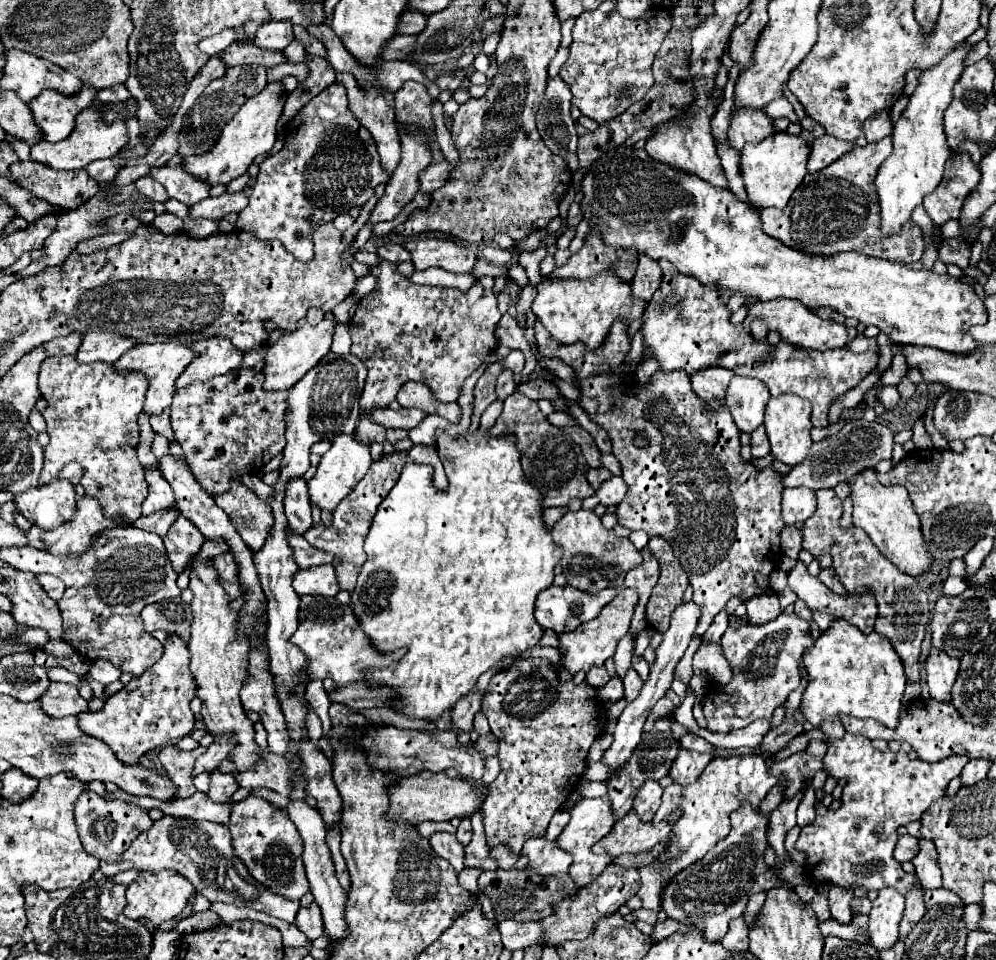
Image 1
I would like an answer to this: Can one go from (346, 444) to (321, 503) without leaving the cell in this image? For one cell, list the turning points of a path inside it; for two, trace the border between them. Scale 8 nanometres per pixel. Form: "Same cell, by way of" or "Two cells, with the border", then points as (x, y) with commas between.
Same cell, by way of (332, 482), (327, 501)

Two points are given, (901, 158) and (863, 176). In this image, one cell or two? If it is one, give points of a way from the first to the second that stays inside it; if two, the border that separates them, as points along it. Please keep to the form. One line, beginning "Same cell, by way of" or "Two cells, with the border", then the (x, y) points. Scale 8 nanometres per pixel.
Two cells, with the border (892, 135), (893, 154), (881, 164), (874, 179), (878, 205), (880, 206), (880, 228)

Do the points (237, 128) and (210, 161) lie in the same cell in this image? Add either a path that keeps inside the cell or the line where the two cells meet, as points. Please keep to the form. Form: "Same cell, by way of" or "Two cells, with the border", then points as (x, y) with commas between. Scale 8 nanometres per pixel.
Same cell, by way of (230, 151)

